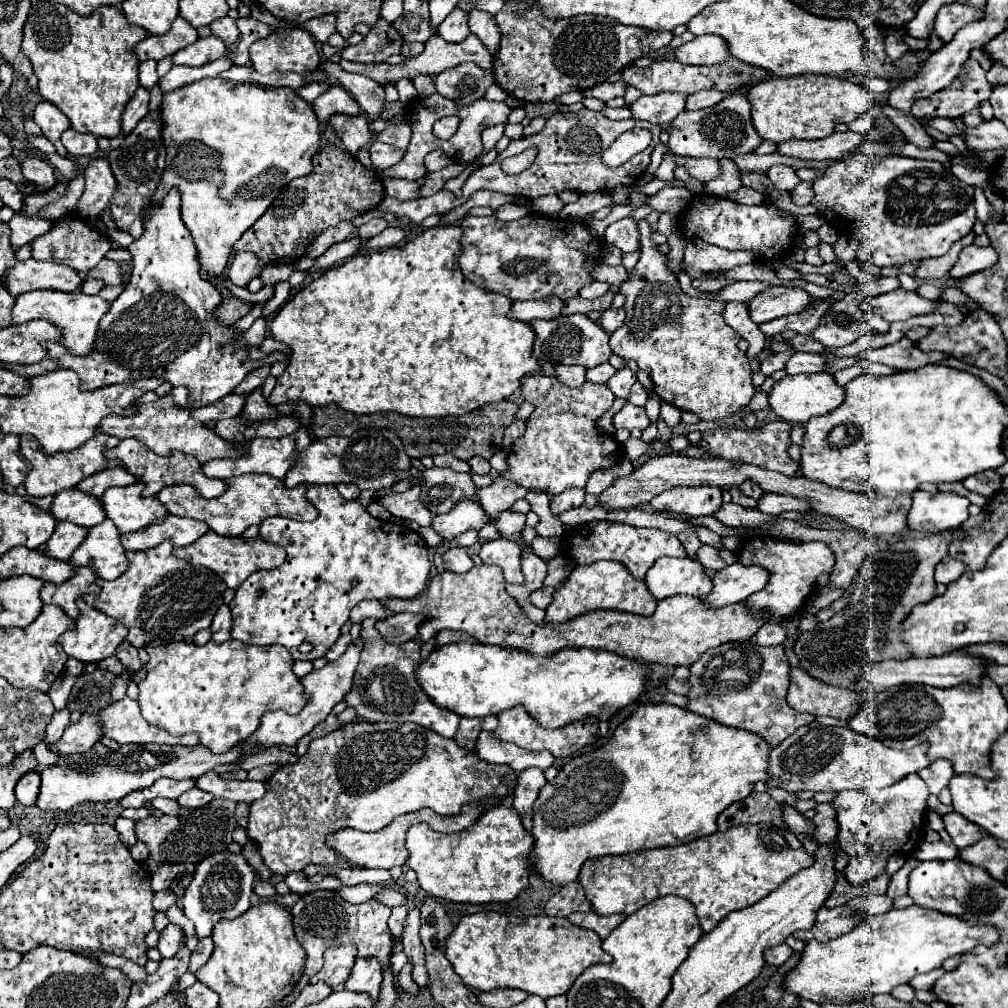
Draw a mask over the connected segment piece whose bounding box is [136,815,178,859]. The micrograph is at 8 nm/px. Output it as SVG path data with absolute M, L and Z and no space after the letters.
M172 815L162 817L148 817L136 823L136 835L140 841L144 841L150 847L150 859L160 859L162 843L166 841L166 835L170 829L174 831L178 827L178 819Z

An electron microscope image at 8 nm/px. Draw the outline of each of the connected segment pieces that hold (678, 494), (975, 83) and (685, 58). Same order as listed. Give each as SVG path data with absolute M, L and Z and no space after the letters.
M674 487L650 501L658 511L672 511L684 517L714 515L722 507L722 489L718 487Z
M966 63L952 85L932 93L930 97L918 99L910 113L920 121L926 121L928 117L956 119L970 113L970 109L980 109L980 105L988 101L990 93L992 87L986 81L986 71L982 71L978 63Z
M700 35L676 49L676 59L686 65L716 65L730 57L726 41L716 35Z

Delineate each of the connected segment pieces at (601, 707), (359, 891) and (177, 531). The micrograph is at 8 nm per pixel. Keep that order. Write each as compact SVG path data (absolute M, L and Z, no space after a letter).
M470 641L436 647L414 673L430 701L460 717L482 719L522 705L544 729L564 727L586 717L610 719L618 709L636 701L646 683L644 665L602 649L564 649L552 657L540 657Z
M385 883L374 885L360 884L354 887L347 887L343 885L336 889L335 892L352 904L360 904L366 900L372 899L374 895L380 891L380 887L391 888Z
M166 515L164 519L152 523L142 531L122 535L120 541L126 551L146 551L160 545L166 539L170 539L174 547L186 547L192 545L196 539L200 539L206 531L208 525L198 519Z

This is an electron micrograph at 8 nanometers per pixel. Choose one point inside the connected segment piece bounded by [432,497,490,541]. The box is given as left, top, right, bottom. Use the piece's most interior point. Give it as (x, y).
(467, 514)

